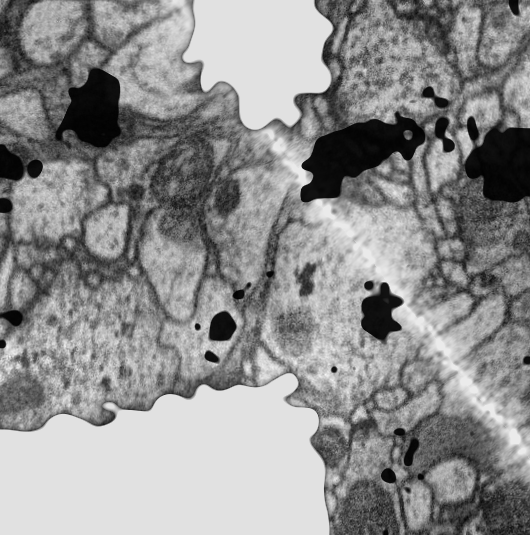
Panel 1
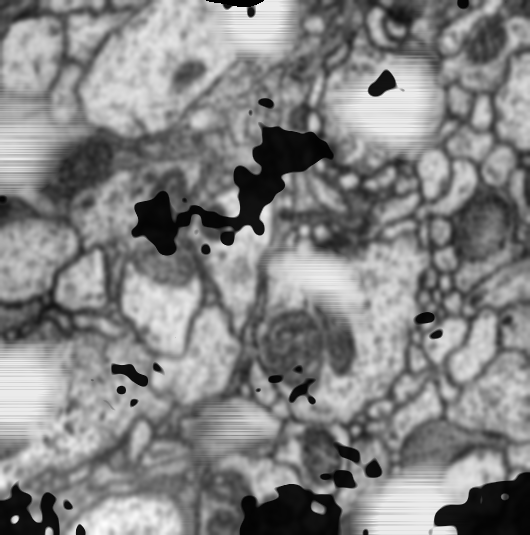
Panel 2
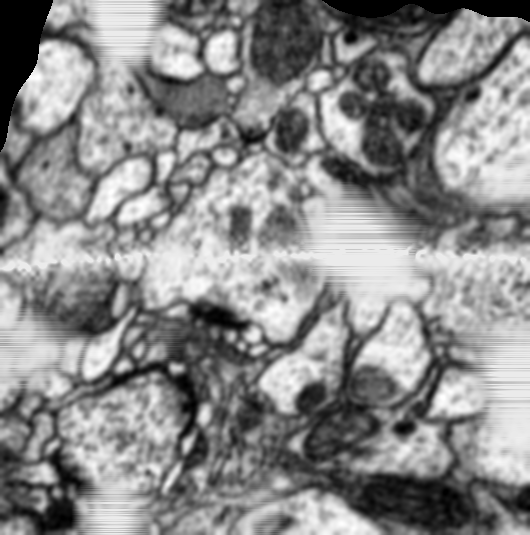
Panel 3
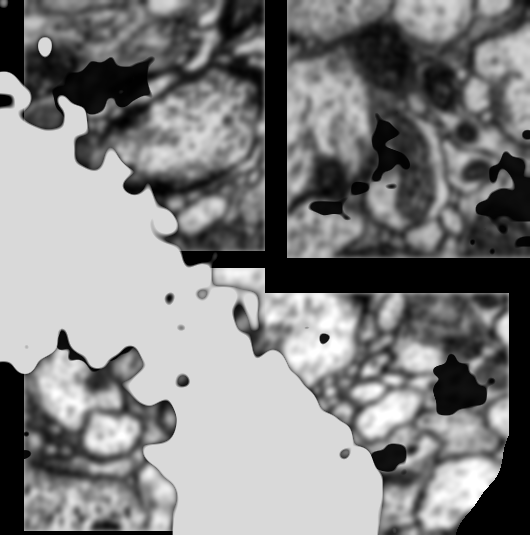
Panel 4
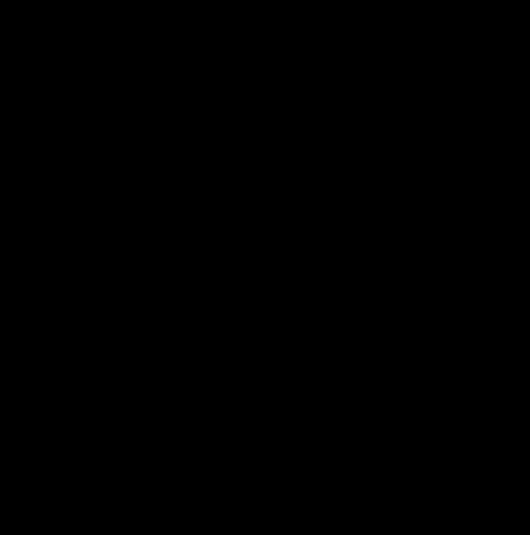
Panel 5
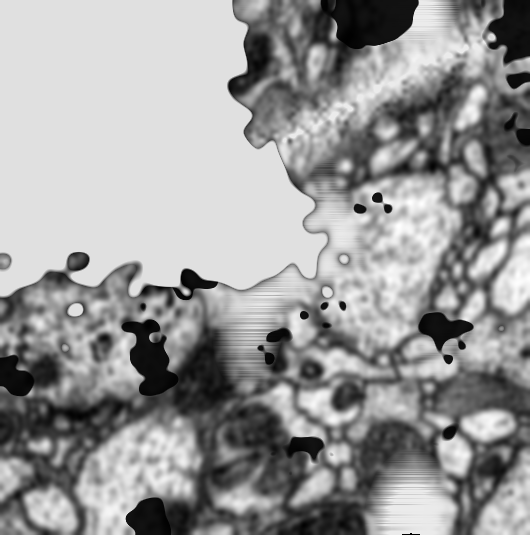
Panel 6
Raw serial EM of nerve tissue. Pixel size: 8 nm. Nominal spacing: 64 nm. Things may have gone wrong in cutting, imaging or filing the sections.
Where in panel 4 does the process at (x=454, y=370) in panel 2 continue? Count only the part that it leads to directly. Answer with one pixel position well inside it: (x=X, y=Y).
(x=399, y=408)

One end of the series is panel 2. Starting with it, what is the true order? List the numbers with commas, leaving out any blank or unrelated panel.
2, 3, 1, 6, 4

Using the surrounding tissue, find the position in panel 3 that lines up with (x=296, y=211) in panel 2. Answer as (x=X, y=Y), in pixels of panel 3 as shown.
(x=242, y=369)

